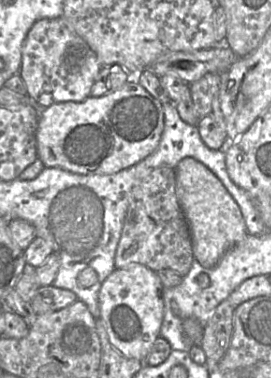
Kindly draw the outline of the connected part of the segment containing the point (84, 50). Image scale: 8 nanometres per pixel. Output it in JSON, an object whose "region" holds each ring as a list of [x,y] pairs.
{"region":[[[61,17],[34,23],[22,47],[18,74],[26,85],[29,100],[48,108],[52,104],[80,102],[89,97],[101,67],[94,51]]]}

